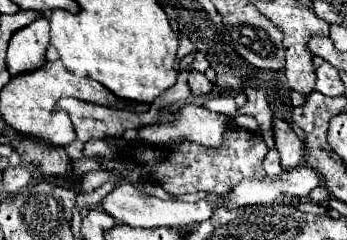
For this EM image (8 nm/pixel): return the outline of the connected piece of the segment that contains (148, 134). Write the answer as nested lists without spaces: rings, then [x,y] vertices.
[[[183,105],[179,113],[173,115],[173,123],[141,127],[139,137],[155,145],[171,143],[183,137],[205,147],[219,147],[227,129],[233,129],[231,117],[223,113],[211,113],[197,105]]]

